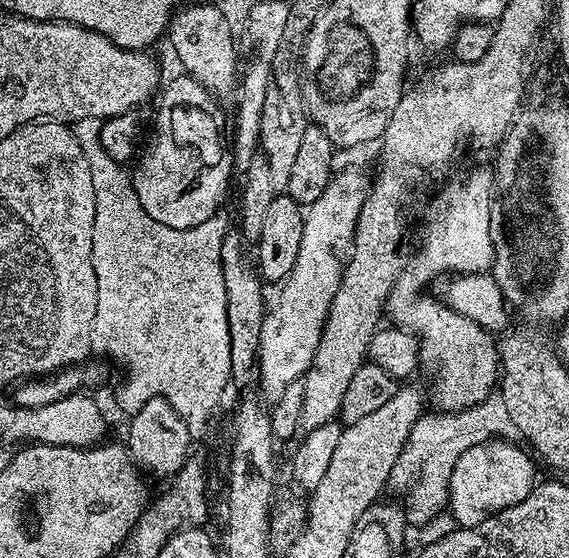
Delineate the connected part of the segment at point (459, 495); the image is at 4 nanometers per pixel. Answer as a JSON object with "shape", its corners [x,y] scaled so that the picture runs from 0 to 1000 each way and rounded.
{"shape":[[[870,785],[856,796],[830,799],[815,806],[815,814],[808,814],[801,842],[794,842],[787,898],[787,918],[798,923],[796,937],[803,944],[844,943],[851,928],[893,907],[907,907],[907,900],[921,900],[921,892],[928,892],[942,866],[938,832],[931,826],[933,812],[916,794],[903,794],[910,792]]]}

